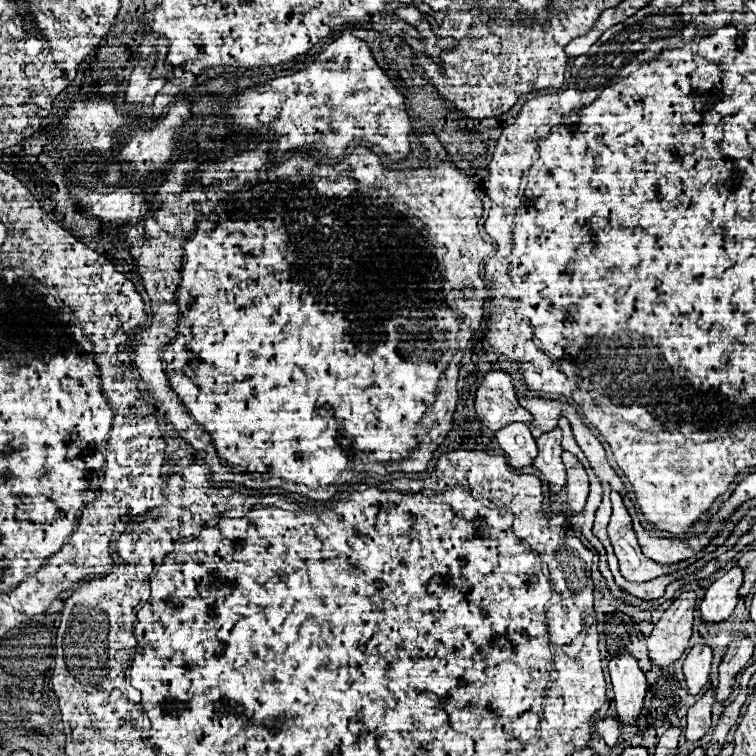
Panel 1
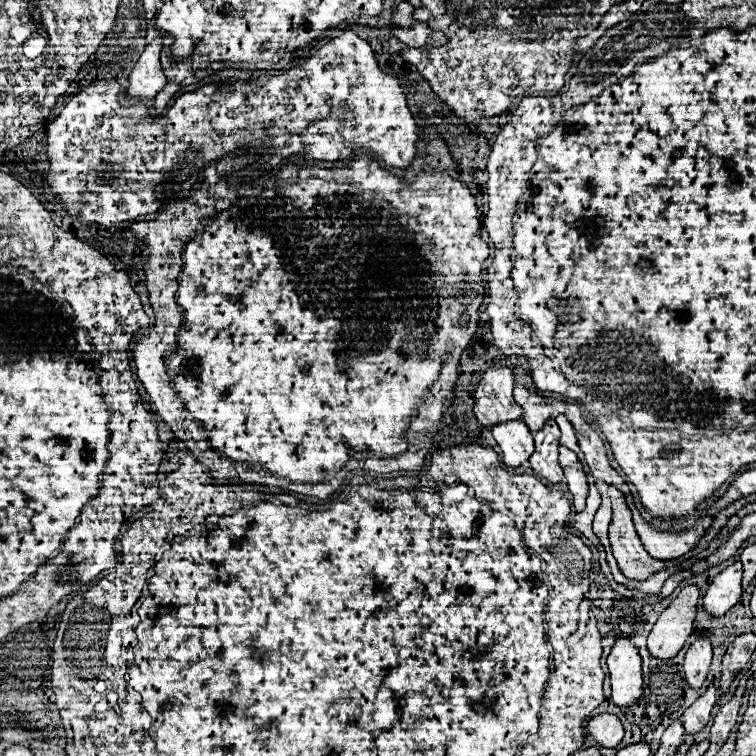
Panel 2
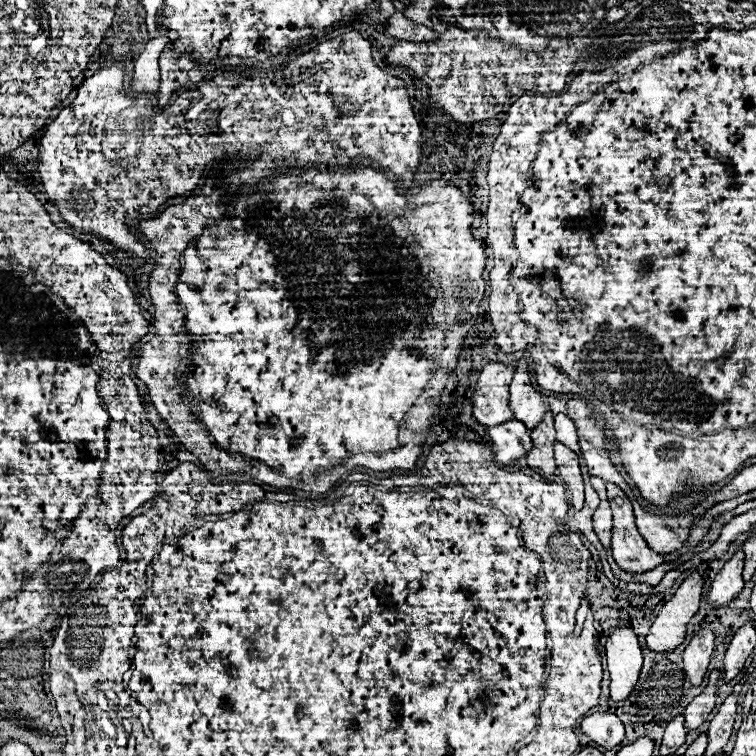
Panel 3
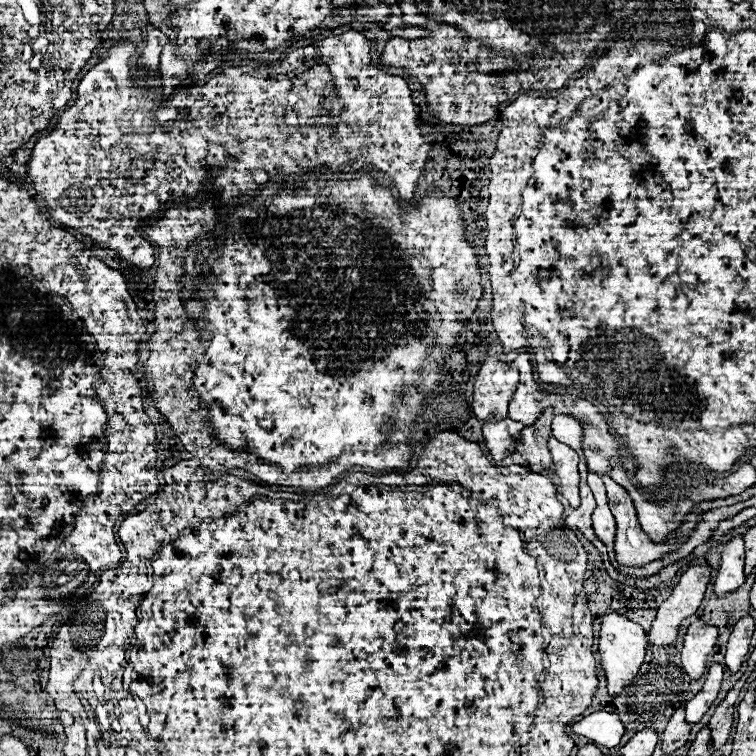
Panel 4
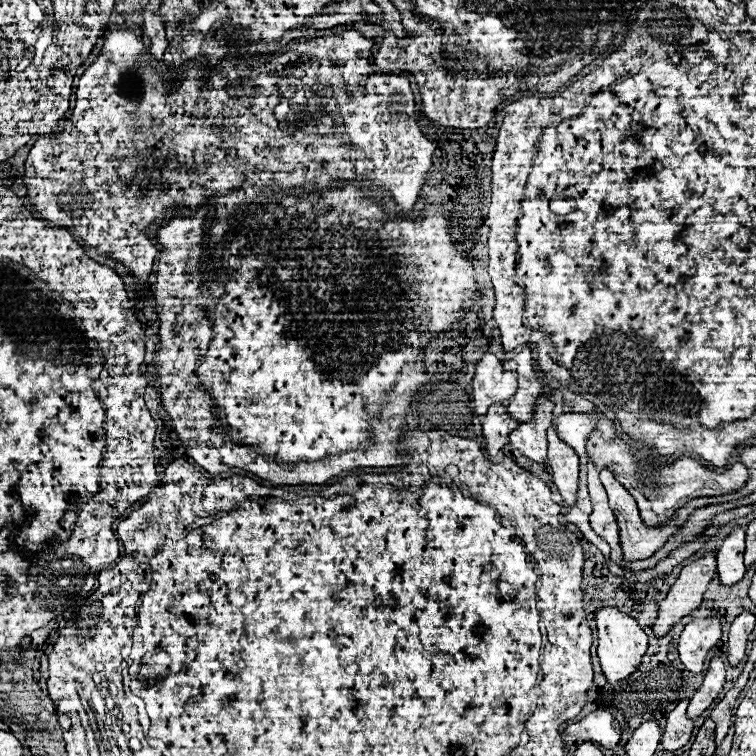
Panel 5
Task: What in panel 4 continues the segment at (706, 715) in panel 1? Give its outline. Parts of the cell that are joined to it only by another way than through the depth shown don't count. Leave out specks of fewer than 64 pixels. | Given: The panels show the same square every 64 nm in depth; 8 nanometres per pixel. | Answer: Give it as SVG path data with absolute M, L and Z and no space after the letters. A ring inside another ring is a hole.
M714 662L710 666L710 670L708 670L704 688L692 700L686 702L686 722L690 722L690 724L700 722L700 718L714 704L714 700L716 700L716 696L720 692L720 686L722 686L722 678L724 678L724 664Z

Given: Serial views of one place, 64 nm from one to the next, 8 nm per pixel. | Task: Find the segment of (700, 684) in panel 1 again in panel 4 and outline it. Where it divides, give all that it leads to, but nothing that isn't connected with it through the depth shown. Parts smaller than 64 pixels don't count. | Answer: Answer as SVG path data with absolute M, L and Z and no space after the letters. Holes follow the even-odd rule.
M700 620L692 622L686 628L680 656L682 656L682 666L690 678L698 680L706 670L706 658L712 652L716 638L718 638L718 628L704 624Z

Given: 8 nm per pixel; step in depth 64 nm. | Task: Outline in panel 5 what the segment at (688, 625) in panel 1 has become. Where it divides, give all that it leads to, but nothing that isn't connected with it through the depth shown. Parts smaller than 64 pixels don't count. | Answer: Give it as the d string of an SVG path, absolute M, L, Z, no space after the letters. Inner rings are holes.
M706 552L696 562L690 562L682 568L678 580L670 588L668 596L660 602L658 620L654 624L656 636L666 636L670 626L674 626L680 618L688 616L702 602L702 596L708 588L708 582L716 574L716 552Z

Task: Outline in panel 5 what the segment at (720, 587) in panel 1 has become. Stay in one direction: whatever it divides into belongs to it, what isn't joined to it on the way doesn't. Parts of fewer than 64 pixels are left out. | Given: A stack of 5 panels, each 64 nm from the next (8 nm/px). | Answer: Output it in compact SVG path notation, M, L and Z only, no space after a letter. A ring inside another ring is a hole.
M734 526L718 550L718 576L720 576L720 582L726 586L732 586L738 580L742 580L746 572L744 540L746 540L744 528Z

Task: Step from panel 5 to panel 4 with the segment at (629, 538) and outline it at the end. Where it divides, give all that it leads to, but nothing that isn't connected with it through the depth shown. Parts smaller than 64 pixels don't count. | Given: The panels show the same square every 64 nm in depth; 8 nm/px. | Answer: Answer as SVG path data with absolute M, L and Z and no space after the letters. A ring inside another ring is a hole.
M602 476L602 480L604 480L606 492L608 492L610 510L612 510L614 518L616 518L616 544L614 544L614 548L616 548L616 560L618 560L618 564L624 564L624 566L644 566L644 564L648 564L648 562L654 562L654 560L662 558L664 554L668 554L670 550L674 550L674 548L672 548L674 544L678 544L682 538L686 538L686 534L694 528L698 516L700 516L702 512L706 512L706 502L694 504L692 510L686 514L684 522L672 532L670 538L666 538L664 542L654 542L654 540L650 540L650 536L642 530L642 526L638 524L636 510L634 510L634 504L632 504L630 494L628 494L622 486L618 486L610 476ZM676 540L678 540L678 542L676 542Z

